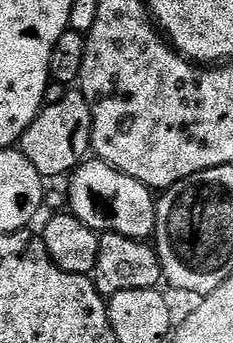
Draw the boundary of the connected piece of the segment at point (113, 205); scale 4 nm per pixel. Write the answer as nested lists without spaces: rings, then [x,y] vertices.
[[[86,161],[72,172],[69,181],[68,210],[91,230],[142,241],[156,232],[157,199],[154,192],[135,181],[135,177],[127,177],[127,173],[119,173],[119,169],[100,161]]]

